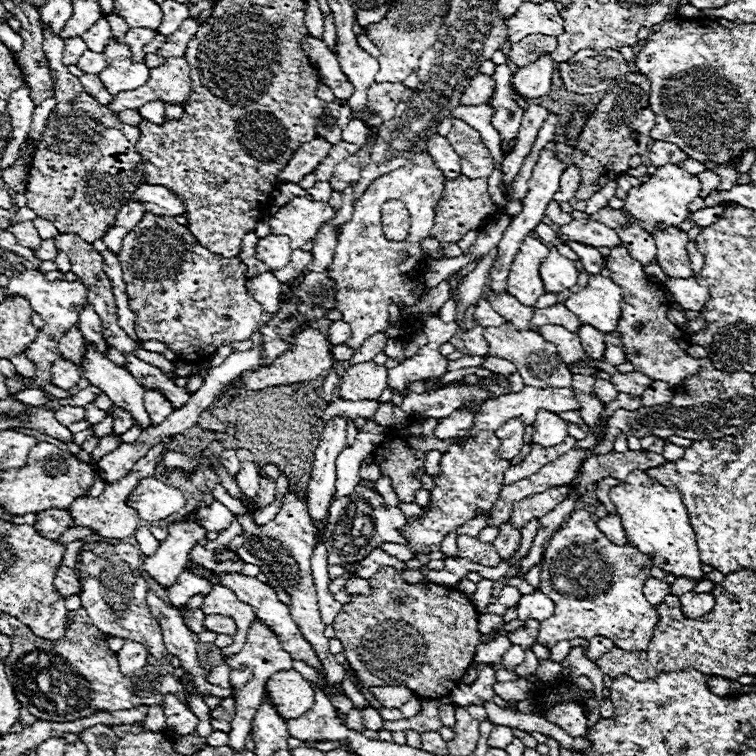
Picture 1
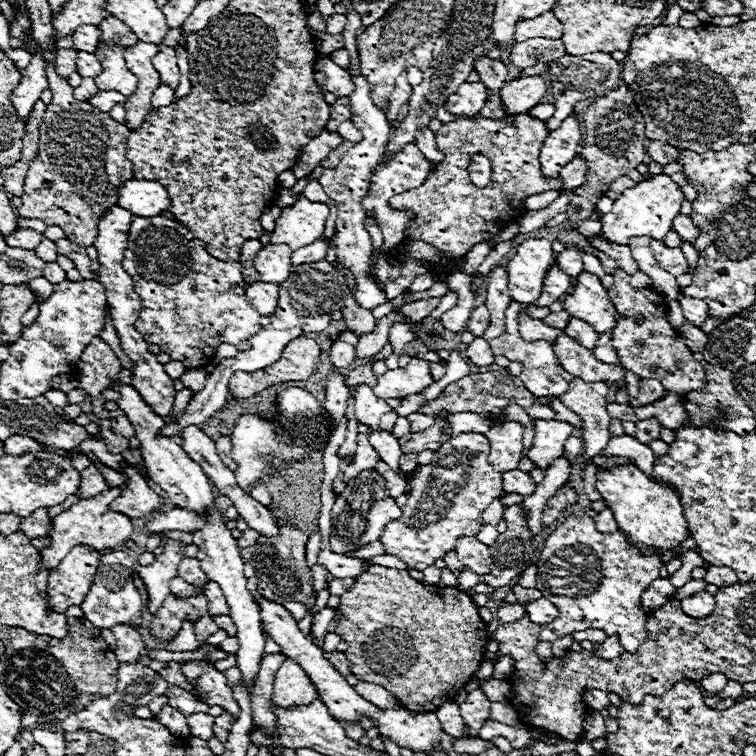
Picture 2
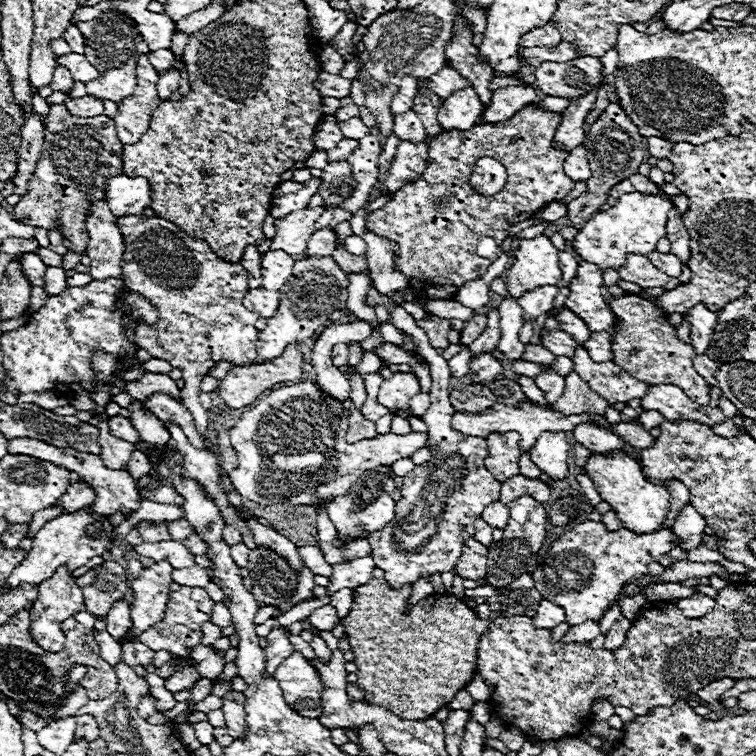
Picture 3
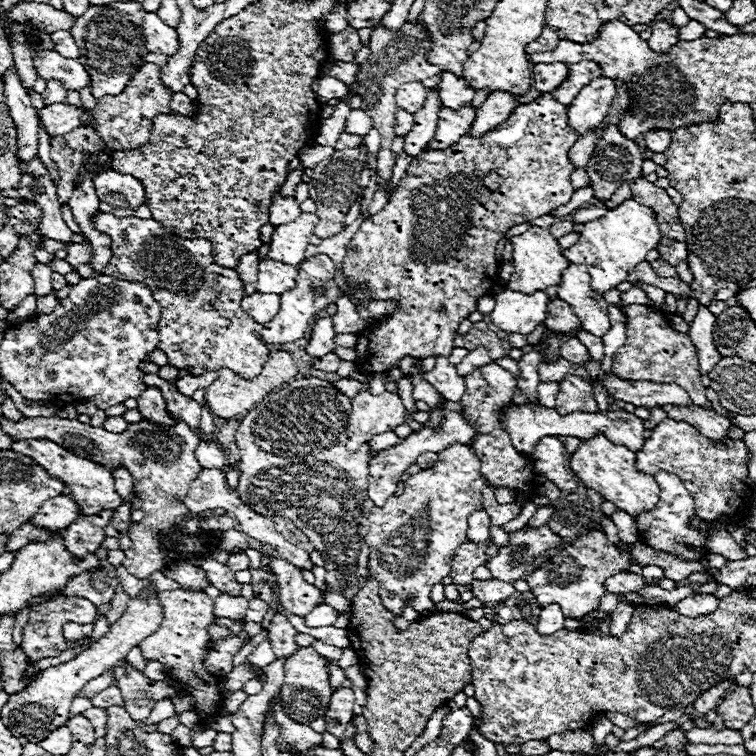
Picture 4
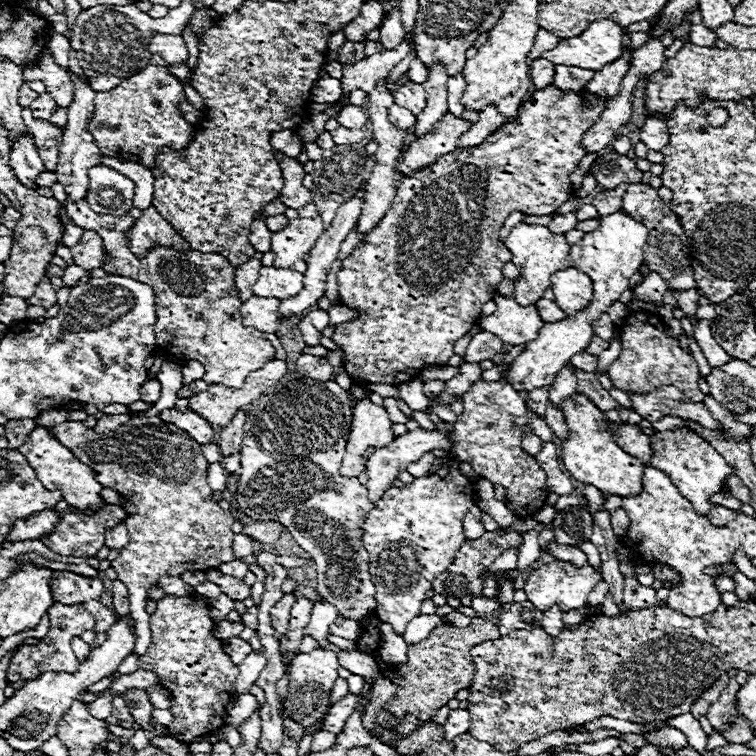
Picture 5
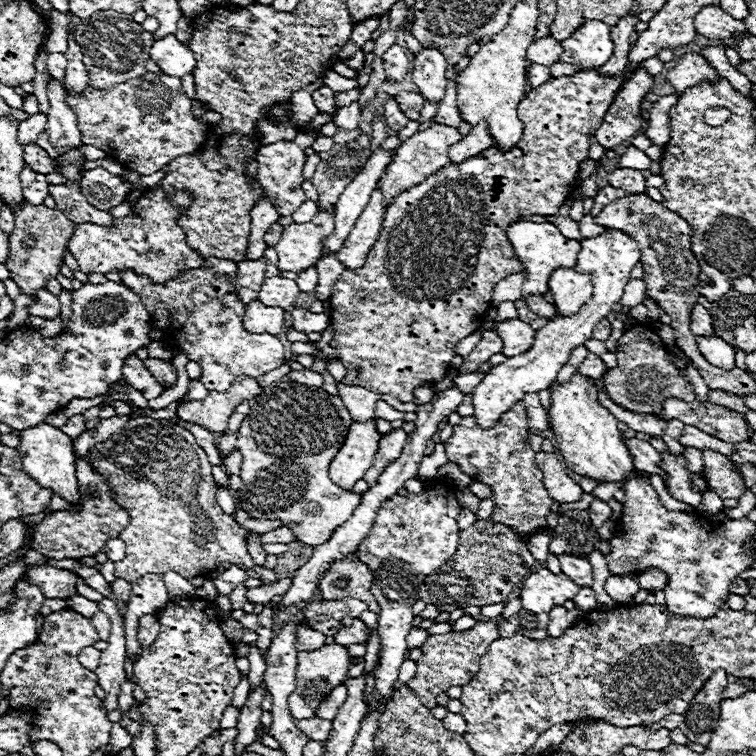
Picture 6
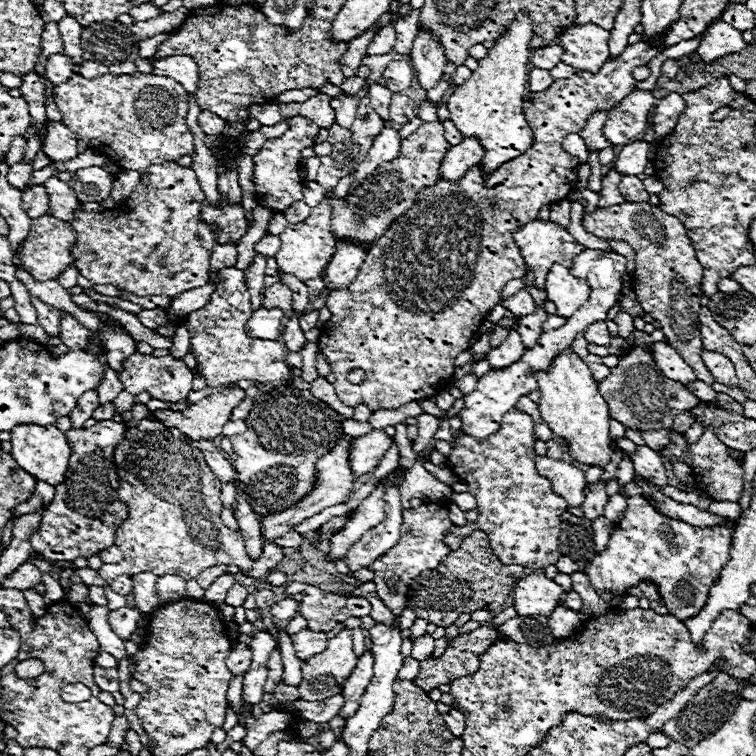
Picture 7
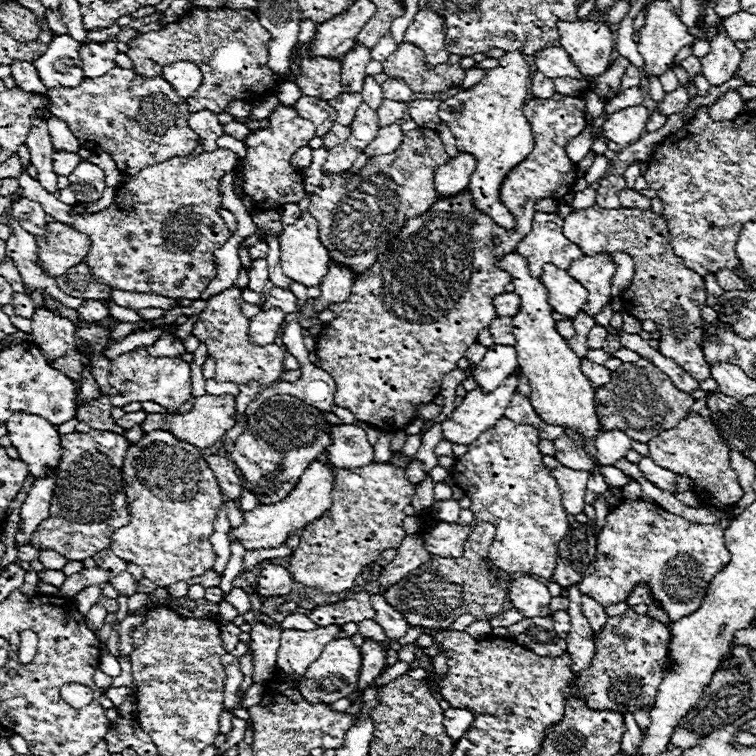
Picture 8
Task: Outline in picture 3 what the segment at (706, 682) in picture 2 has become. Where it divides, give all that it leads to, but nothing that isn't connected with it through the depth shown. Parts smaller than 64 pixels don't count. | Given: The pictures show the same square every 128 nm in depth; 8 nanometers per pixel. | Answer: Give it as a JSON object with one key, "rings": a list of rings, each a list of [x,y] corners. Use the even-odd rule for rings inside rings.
{"rings":[[[722,678],[722,680],[712,682],[712,684],[704,686],[702,690],[698,690],[698,698],[700,698],[702,702],[706,702],[706,704],[712,704],[714,700],[720,700],[722,694],[724,694],[726,690],[730,690],[734,684],[736,684],[734,678]]]}

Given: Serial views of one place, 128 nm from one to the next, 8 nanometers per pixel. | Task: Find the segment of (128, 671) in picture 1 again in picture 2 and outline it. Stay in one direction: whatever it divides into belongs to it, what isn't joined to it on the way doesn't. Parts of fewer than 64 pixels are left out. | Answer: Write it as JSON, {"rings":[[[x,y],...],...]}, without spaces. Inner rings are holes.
{"rings":[[[124,624],[114,626],[112,632],[116,636],[114,652],[118,656],[118,662],[138,662],[140,652],[144,650],[140,634],[132,626],[124,626]]]}

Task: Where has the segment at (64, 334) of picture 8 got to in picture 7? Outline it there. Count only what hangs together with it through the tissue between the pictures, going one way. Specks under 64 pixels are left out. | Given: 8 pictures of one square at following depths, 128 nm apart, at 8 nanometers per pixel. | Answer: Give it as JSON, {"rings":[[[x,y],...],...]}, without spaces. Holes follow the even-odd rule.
{"rings":[[[30,298],[32,306],[36,308],[38,314],[38,324],[50,334],[58,336],[60,334],[60,310],[56,306],[46,306],[46,302],[40,302],[38,298]]]}

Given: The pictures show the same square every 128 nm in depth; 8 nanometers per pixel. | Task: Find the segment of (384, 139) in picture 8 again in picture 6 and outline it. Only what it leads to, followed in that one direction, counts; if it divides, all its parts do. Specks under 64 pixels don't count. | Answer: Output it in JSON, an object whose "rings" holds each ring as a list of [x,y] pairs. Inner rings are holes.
{"rings":[[[378,148],[370,156],[366,166],[358,172],[358,178],[354,178],[350,182],[350,186],[346,186],[346,190],[342,192],[342,196],[336,204],[334,234],[330,234],[330,238],[326,238],[326,242],[322,242],[322,256],[336,254],[344,246],[346,234],[350,234],[350,230],[354,228],[354,222],[360,218],[362,210],[366,208],[370,194],[372,194],[376,182],[380,180],[382,170],[388,166],[388,162],[390,162],[390,152]]]}

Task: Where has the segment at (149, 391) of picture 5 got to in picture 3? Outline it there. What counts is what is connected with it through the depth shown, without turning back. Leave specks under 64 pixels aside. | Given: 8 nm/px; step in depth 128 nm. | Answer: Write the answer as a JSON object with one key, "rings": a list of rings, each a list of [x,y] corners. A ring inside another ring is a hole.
{"rings":[[[158,392],[158,394],[148,396],[148,398],[144,400],[144,406],[146,406],[148,410],[152,410],[164,424],[166,424],[166,422],[176,422],[178,426],[182,426],[184,434],[188,436],[188,440],[190,440],[190,444],[192,444],[194,448],[198,448],[198,450],[208,450],[208,446],[204,444],[204,440],[202,440],[202,436],[200,436],[200,432],[198,432],[196,426],[194,426],[192,414],[190,414],[180,402],[174,402],[174,398]]]}

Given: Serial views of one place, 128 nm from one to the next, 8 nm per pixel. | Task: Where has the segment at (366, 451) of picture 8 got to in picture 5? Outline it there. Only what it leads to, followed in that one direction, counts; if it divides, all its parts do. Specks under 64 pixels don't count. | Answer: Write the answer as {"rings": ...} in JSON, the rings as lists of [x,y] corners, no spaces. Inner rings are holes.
{"rings":[[[416,428],[412,432],[406,432],[402,436],[398,436],[394,442],[390,442],[390,446],[384,446],[380,450],[376,450],[368,464],[366,464],[366,474],[368,474],[368,492],[370,492],[370,500],[378,502],[382,498],[382,492],[388,490],[392,486],[392,482],[398,478],[400,472],[406,470],[406,466],[410,462],[420,460],[424,454],[432,452],[432,450],[452,450],[452,438],[450,438],[450,430],[448,428],[434,428],[434,430],[424,430],[424,428]]]}

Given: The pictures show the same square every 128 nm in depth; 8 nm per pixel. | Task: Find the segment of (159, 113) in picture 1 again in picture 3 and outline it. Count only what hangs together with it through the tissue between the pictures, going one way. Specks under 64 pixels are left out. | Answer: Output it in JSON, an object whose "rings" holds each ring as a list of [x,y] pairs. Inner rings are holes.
{"rings":[[[176,62],[170,72],[160,74],[160,80],[158,80],[158,98],[170,100],[172,92],[178,90],[178,82],[180,82],[180,68],[178,68],[178,62]]]}

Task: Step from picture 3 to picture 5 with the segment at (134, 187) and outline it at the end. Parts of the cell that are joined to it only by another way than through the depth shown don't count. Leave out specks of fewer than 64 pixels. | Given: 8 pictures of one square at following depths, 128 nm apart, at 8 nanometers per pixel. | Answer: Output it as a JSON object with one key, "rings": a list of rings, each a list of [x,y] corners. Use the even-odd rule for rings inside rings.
{"rings":[[[104,164],[90,168],[90,188],[86,194],[94,212],[128,214],[132,208],[136,184],[114,168]]]}

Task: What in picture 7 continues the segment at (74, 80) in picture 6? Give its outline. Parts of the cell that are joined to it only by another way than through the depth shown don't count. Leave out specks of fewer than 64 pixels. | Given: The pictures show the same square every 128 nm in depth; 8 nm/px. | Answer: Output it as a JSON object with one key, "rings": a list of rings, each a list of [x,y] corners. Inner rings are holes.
{"rings":[[[64,16],[58,24],[60,24],[62,42],[64,42],[64,54],[66,54],[68,58],[72,58],[72,62],[74,62],[74,74],[80,74],[80,66],[82,66],[82,62],[84,62],[84,58],[82,58],[82,48],[80,48],[82,26],[80,26],[72,16]]]}

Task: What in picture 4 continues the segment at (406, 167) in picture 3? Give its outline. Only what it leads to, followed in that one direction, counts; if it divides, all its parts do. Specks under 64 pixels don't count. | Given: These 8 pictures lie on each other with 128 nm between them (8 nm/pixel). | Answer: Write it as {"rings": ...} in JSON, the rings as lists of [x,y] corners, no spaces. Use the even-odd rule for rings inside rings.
{"rings":[[[434,88],[434,90],[428,92],[428,100],[426,100],[424,108],[414,114],[416,124],[414,124],[412,132],[408,136],[404,136],[404,152],[408,156],[416,158],[432,142],[434,132],[436,132],[436,120],[438,120],[438,110],[440,108],[442,108],[442,104],[438,100],[438,90]]]}

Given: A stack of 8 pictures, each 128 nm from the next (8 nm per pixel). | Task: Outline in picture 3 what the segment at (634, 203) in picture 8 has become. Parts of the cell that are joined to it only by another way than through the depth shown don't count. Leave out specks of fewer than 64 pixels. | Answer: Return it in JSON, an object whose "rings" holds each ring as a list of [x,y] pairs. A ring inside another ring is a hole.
{"rings":[[[612,102],[602,116],[588,126],[586,132],[586,142],[584,142],[586,150],[590,150],[588,154],[588,164],[592,170],[592,176],[586,182],[586,192],[578,198],[574,198],[568,204],[566,210],[566,218],[572,224],[582,226],[582,222],[586,222],[586,218],[592,218],[598,212],[598,206],[602,206],[608,198],[608,192],[614,184],[626,180],[628,176],[638,172],[638,166],[646,160],[646,138],[638,132],[638,128],[632,124],[632,120],[626,116],[626,112],[622,110],[620,102]]]}

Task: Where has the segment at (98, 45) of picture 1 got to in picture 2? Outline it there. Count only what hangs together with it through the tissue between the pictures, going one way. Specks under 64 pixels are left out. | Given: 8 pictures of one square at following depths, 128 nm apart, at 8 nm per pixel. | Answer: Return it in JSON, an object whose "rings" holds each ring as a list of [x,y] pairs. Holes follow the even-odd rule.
{"rings":[[[88,24],[88,26],[80,26],[78,30],[74,30],[72,38],[74,38],[74,46],[78,50],[86,50],[86,52],[94,52],[98,48],[98,42],[100,42],[100,34],[102,30],[94,24]]]}

